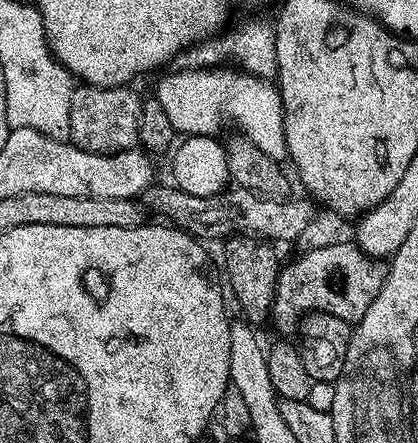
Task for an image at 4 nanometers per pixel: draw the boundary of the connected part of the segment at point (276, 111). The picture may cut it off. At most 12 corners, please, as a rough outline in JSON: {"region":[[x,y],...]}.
{"region":[[221,65],[174,70],[155,102],[182,136],[221,123],[284,164],[280,90]]}

